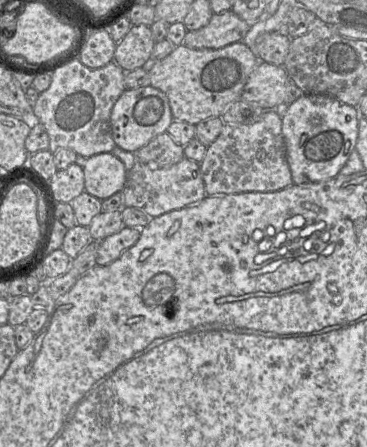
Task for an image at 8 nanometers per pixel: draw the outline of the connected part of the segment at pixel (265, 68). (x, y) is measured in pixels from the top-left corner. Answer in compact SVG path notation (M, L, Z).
M260 61L249 76L240 100L257 104L265 110L277 111L286 105L293 84L283 66Z

